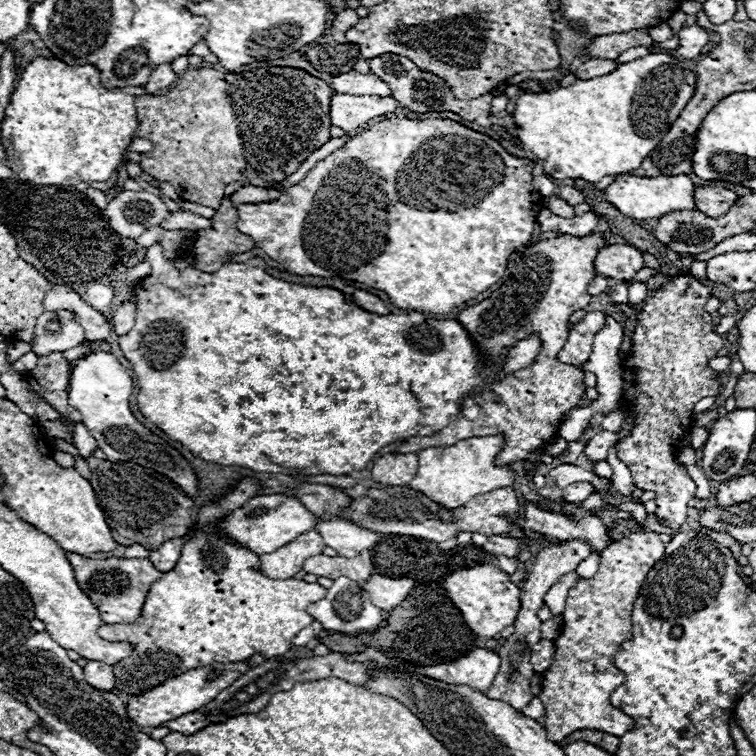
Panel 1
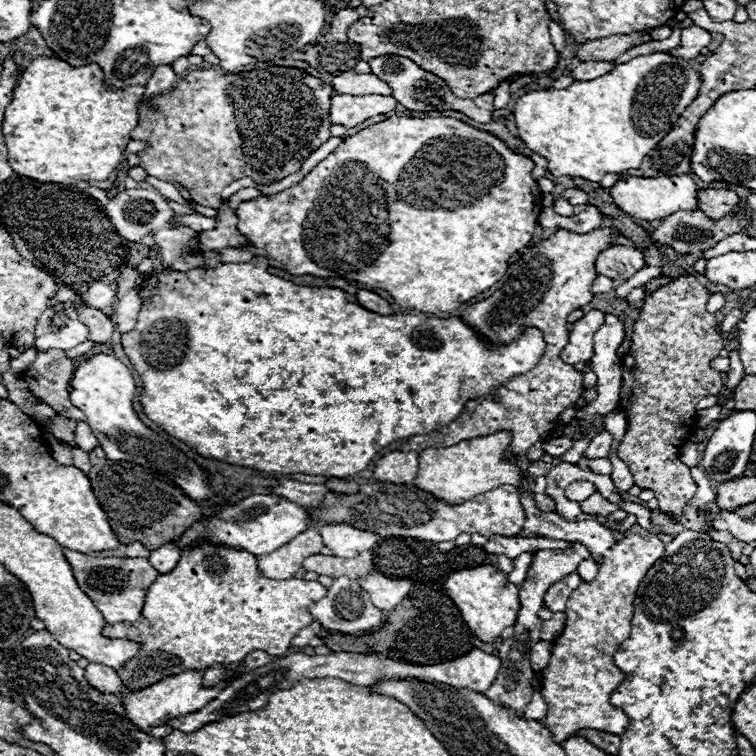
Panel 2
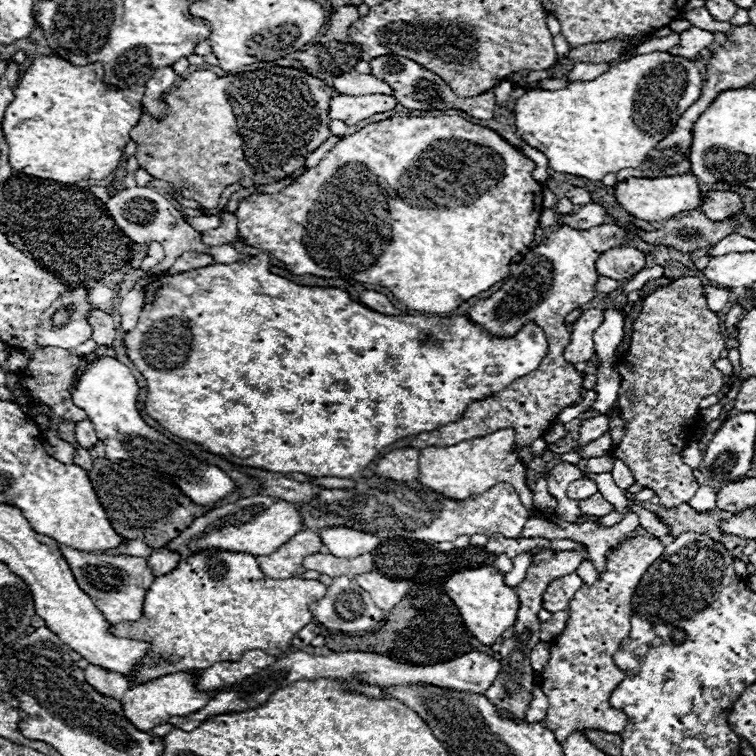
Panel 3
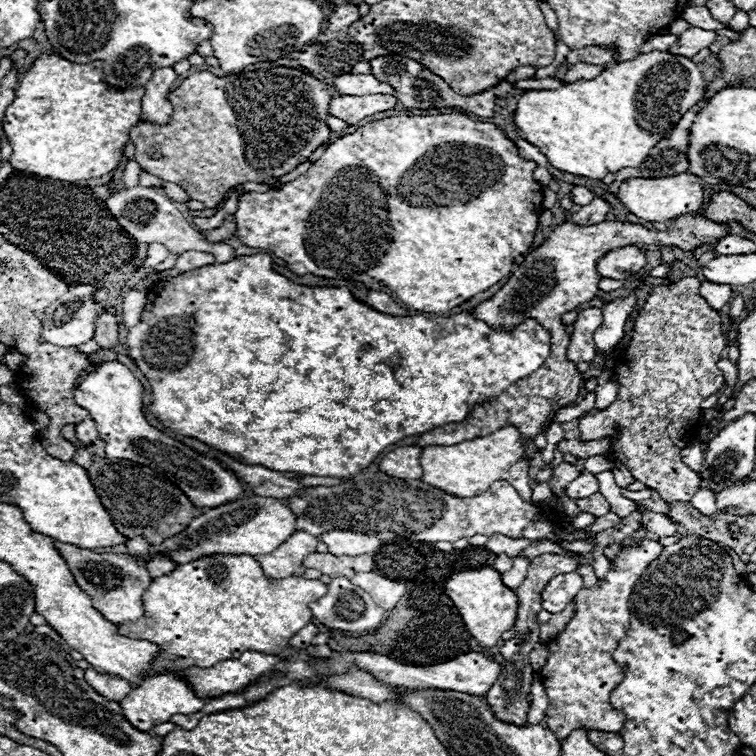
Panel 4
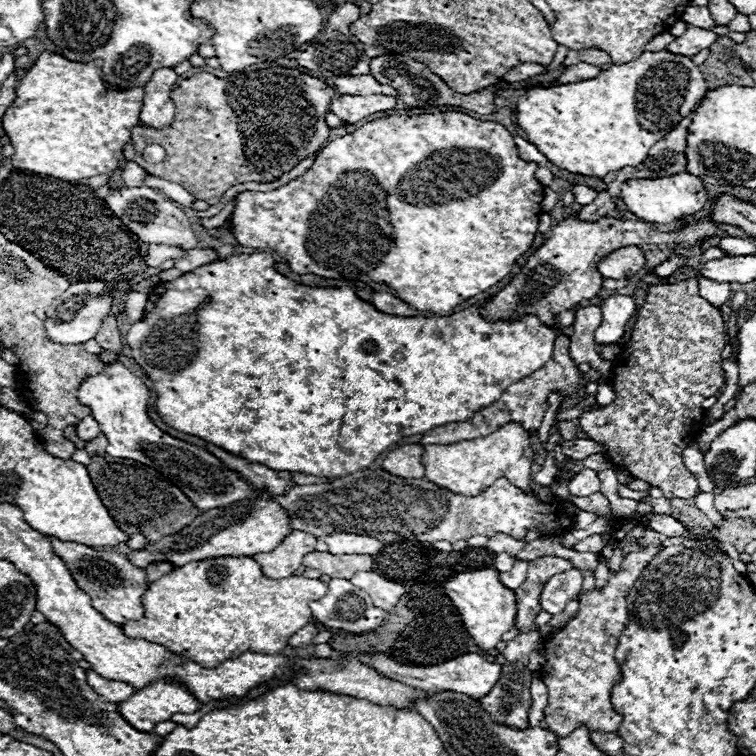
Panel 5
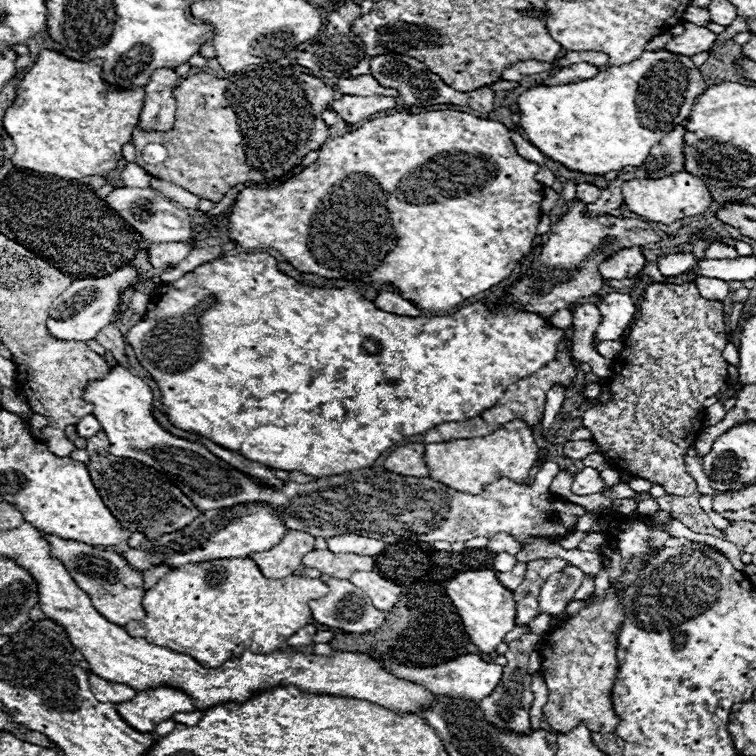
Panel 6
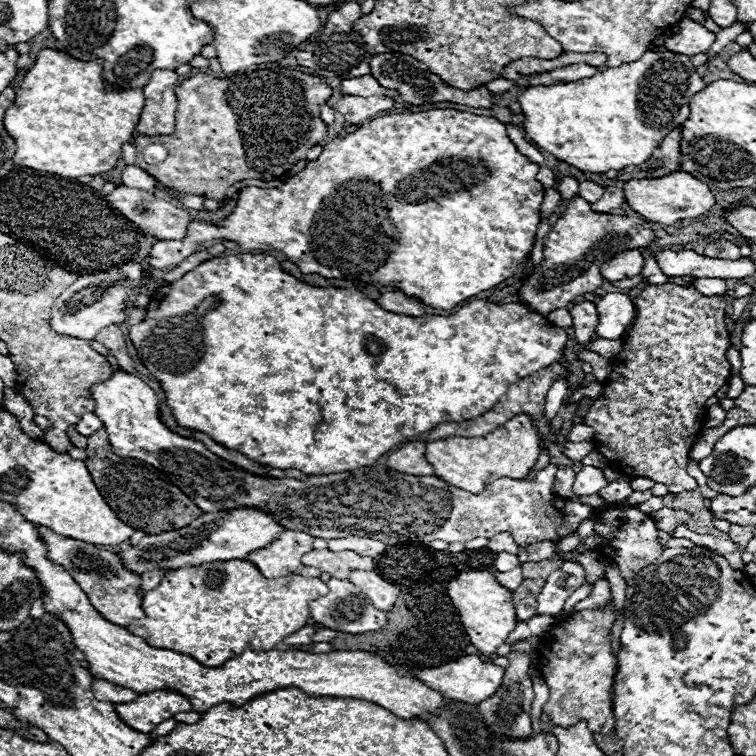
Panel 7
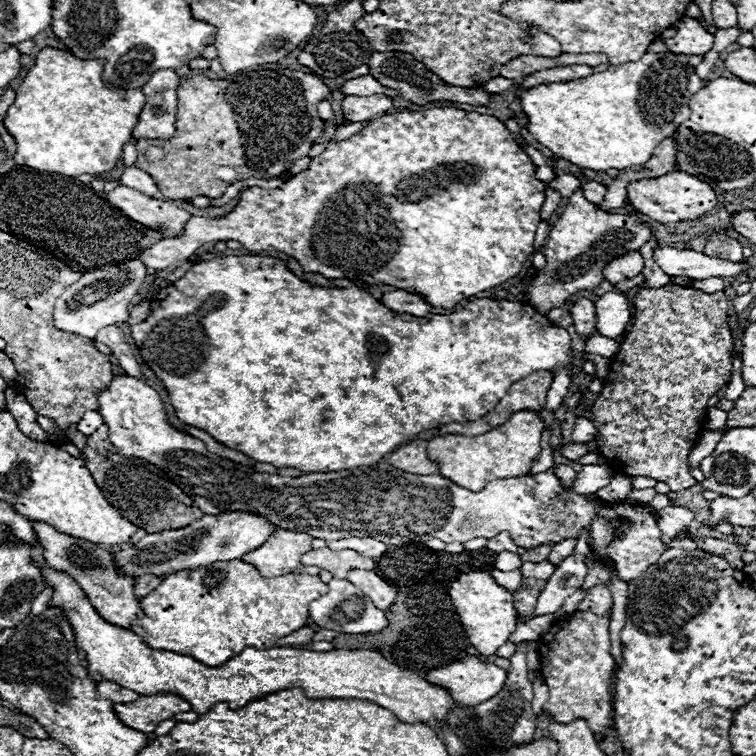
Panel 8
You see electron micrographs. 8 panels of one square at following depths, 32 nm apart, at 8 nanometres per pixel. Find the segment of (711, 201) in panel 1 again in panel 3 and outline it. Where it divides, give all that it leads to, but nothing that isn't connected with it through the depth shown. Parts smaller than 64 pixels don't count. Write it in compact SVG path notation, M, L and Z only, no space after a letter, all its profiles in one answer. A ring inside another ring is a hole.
M712 190L704 196L700 210L710 220L728 220L728 218L738 218L744 210L744 204L742 204L740 196L730 190L720 190L720 192Z

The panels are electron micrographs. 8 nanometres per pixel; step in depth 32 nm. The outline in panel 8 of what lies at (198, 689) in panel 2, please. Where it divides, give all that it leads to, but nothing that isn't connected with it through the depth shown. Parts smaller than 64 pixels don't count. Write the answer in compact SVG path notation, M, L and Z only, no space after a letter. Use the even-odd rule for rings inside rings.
M156 694L142 696L140 700L128 704L114 704L114 710L120 722L126 726L132 726L144 734L152 734L162 720L170 720L178 712L188 712L190 704L174 694Z

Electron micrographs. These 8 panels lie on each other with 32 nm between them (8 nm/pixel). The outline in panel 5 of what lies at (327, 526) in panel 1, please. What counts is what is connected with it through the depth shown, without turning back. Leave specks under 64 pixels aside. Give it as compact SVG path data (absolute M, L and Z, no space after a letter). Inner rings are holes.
M330 534L324 538L324 542L328 544L328 552L332 554L368 554L374 556L378 554L384 544L378 538L370 538L370 536L360 536L360 534Z

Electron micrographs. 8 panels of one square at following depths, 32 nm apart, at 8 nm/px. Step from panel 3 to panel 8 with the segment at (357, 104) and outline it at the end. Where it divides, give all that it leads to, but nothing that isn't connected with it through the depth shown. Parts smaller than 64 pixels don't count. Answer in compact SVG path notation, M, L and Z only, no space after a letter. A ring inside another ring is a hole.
M374 94L374 96L344 96L340 102L342 114L346 116L348 122L364 122L372 120L378 114L386 112L392 108L392 98L384 94Z

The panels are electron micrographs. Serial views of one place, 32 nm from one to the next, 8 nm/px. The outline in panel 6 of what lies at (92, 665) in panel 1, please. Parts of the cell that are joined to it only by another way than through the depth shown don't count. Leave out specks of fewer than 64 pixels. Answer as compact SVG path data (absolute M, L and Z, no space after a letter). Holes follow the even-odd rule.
M90 672L90 686L92 686L92 692L96 694L96 698L108 700L108 702L116 702L116 704L128 702L130 698L136 696L136 690L132 690L130 686L102 680L102 678L98 678L98 676L92 674L92 672Z

